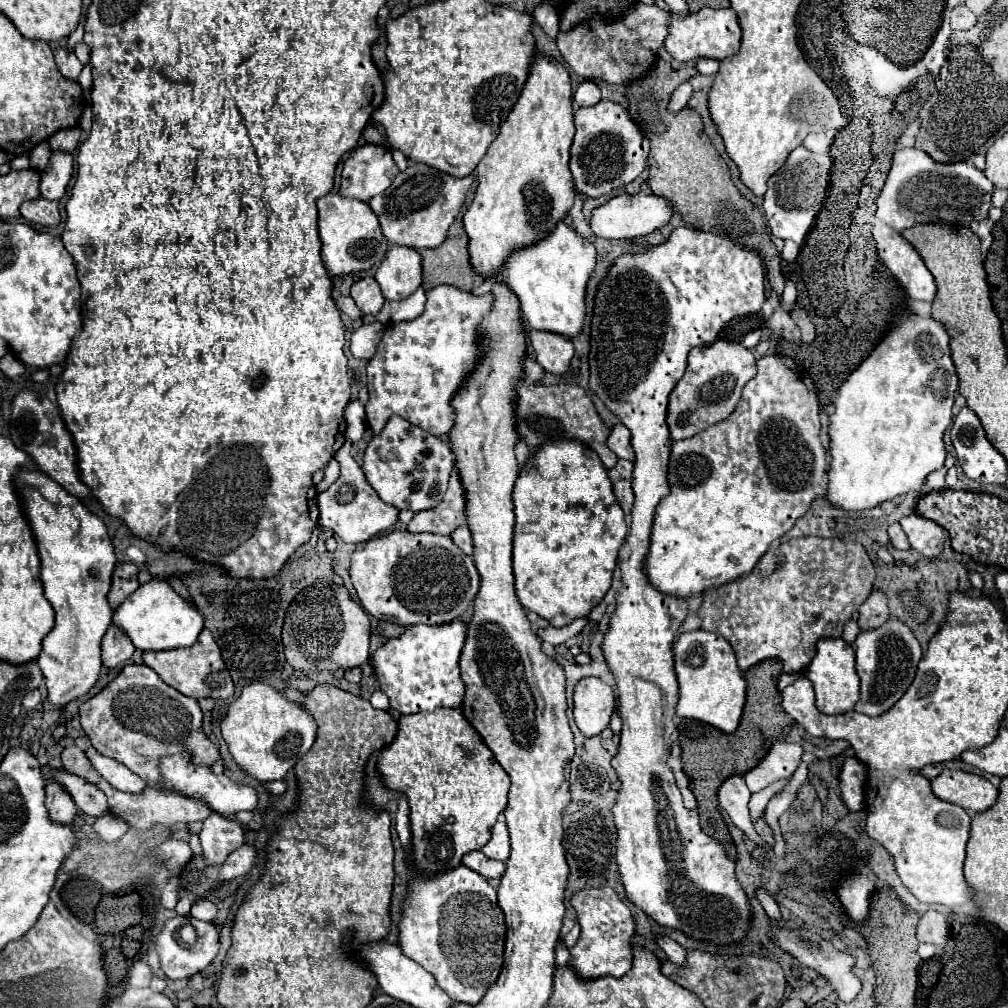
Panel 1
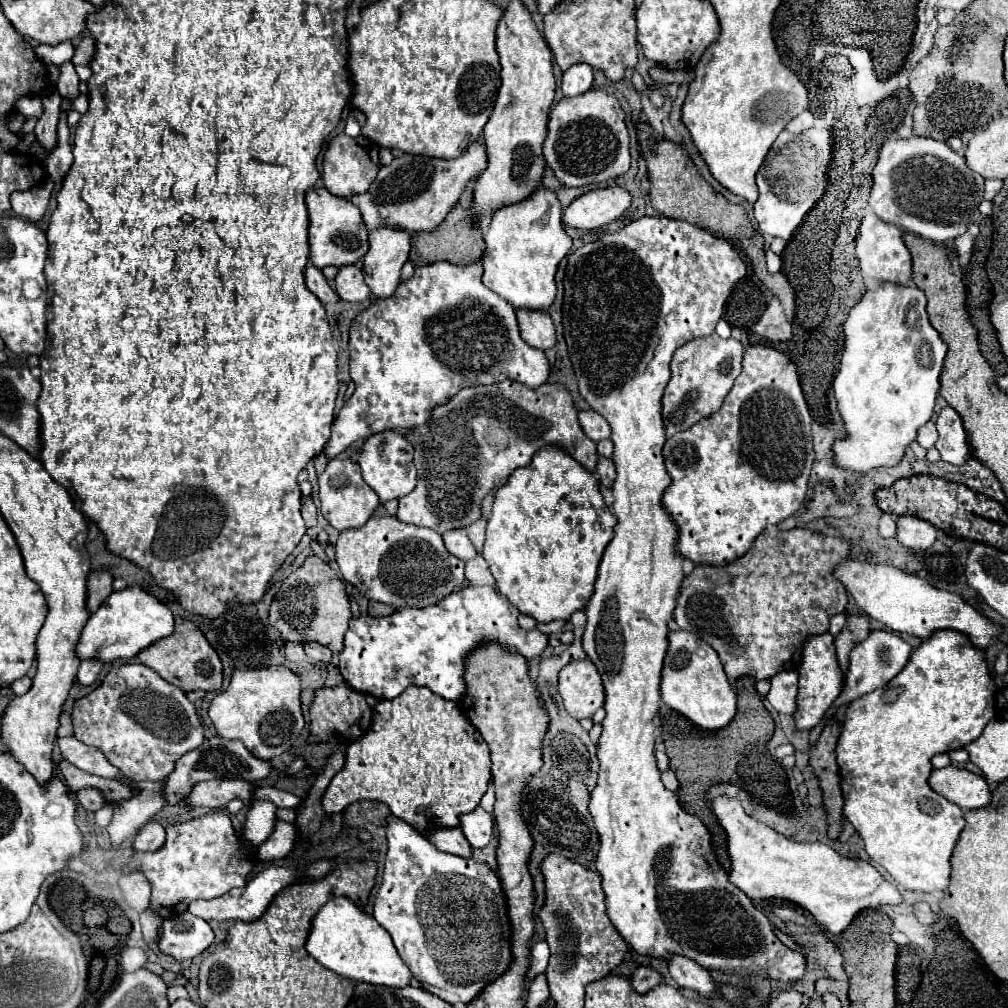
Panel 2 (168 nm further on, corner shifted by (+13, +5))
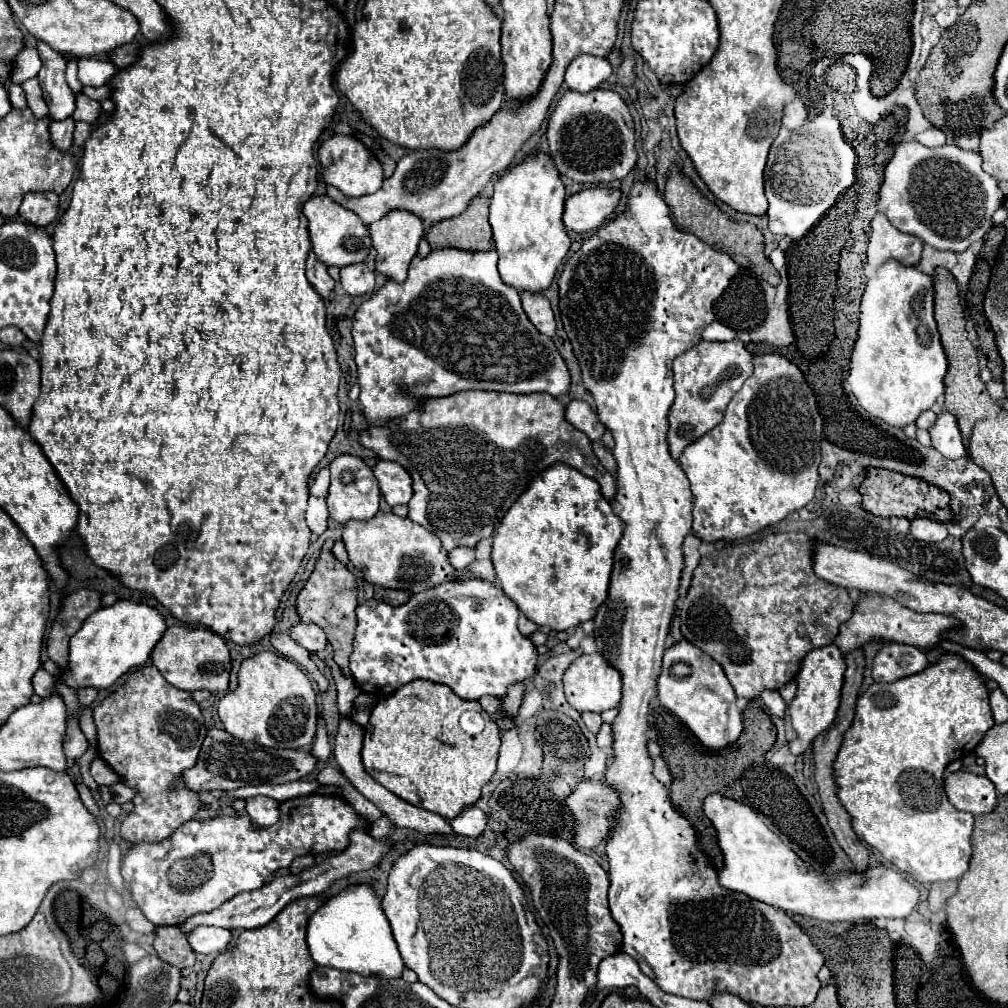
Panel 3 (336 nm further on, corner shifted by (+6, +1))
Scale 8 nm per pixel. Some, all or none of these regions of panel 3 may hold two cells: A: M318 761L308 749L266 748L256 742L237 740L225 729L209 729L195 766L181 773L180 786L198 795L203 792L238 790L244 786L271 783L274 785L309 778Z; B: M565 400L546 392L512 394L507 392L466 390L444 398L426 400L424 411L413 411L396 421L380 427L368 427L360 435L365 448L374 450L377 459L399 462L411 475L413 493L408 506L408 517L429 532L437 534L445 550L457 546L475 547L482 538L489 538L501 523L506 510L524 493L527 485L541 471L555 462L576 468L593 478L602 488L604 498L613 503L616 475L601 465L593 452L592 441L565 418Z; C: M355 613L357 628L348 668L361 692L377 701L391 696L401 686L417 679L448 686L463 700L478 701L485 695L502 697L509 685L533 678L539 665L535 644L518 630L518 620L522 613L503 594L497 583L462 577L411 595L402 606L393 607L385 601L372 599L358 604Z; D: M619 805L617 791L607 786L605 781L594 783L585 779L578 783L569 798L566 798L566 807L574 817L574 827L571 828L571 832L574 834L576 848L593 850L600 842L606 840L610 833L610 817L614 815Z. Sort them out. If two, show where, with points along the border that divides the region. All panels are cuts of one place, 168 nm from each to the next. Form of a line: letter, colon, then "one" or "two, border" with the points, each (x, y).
A: one
B: one
C: one
D: one

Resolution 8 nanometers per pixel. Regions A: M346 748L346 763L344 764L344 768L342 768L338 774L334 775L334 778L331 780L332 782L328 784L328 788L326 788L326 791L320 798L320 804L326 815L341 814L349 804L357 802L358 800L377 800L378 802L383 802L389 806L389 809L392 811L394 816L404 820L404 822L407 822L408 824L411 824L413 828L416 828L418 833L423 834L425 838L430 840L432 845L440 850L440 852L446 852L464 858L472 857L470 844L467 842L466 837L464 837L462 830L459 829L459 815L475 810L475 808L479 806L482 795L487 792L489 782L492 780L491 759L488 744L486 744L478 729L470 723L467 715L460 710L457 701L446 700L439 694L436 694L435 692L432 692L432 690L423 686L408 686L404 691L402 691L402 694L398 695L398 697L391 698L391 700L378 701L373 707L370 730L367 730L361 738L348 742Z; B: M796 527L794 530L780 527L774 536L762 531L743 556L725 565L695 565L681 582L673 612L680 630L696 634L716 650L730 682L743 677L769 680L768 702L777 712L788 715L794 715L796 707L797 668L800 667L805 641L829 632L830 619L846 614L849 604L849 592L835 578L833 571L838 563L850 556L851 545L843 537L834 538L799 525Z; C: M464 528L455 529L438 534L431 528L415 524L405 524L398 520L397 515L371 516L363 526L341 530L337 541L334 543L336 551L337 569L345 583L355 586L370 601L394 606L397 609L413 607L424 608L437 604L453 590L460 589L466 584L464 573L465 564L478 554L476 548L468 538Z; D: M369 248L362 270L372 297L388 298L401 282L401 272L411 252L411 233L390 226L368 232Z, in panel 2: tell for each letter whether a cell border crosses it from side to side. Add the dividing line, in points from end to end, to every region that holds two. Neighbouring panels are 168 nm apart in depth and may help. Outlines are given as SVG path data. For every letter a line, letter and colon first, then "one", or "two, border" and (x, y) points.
A: two, border (458, 827), (438, 826), (430, 829), (425, 835)
B: two, border (796, 671), (794, 669), (782, 670), (768, 679)
C: two, border (443, 535), (442, 541), (444, 546), (459, 560), (464, 562)
D: one

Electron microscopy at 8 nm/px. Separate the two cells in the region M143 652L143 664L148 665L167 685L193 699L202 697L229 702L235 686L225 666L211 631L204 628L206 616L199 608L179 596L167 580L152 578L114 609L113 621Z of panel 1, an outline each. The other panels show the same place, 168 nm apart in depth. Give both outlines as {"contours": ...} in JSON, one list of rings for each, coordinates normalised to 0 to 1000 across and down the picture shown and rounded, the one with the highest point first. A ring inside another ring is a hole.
{"contours":[[[[151,573],[113,604],[112,616],[140,646],[162,646],[189,642],[204,620],[204,611],[197,603],[178,591],[166,575]]],[[[204,623],[200,624],[195,637],[189,642],[145,646],[141,652],[143,660],[147,660],[166,680],[186,691],[195,694],[209,691],[216,696],[219,696],[219,693],[225,693],[223,696],[227,696],[233,688],[234,682],[220,654],[217,641],[209,626]]]]}

